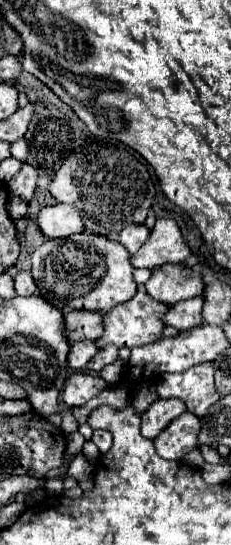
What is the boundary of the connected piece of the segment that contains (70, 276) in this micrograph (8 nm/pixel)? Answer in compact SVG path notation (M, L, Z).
M89 231L75 233L67 239L49 239L31 255L31 275L39 293L61 311L99 311L109 313L115 305L129 301L137 293L131 277L131 255L117 241L93 235Z

